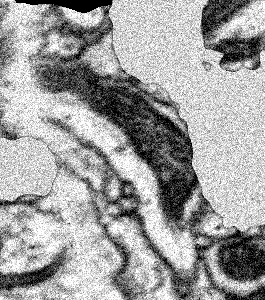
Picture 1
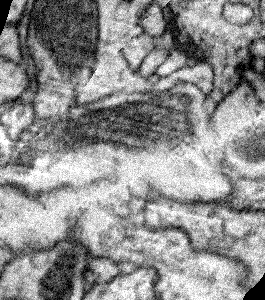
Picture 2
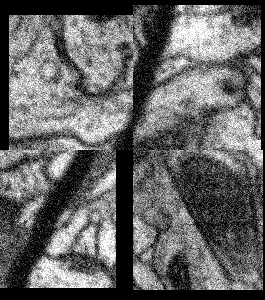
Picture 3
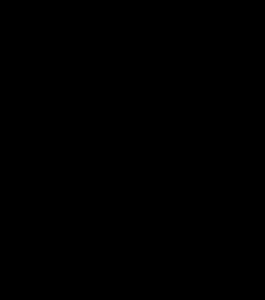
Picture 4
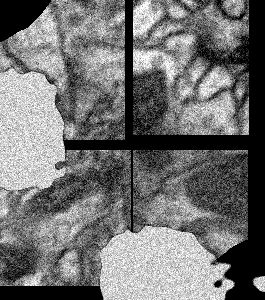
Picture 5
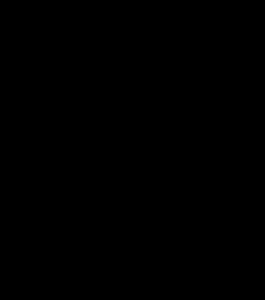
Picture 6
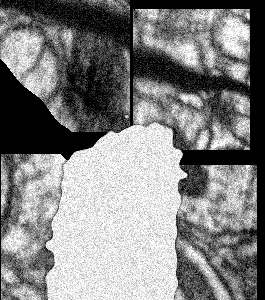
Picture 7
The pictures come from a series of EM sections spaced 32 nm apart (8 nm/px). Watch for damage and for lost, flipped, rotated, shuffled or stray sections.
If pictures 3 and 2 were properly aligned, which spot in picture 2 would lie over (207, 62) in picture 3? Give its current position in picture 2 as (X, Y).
(26, 188)

